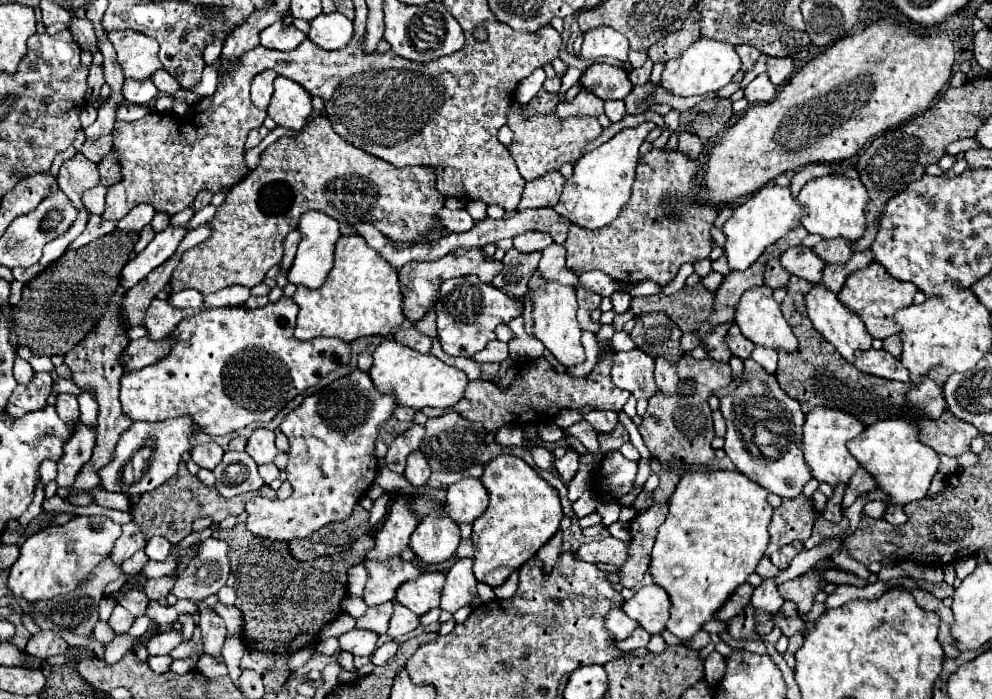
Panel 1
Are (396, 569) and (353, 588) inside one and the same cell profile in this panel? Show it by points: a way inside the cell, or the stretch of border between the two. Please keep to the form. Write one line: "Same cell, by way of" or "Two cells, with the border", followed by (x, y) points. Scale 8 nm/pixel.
Two cells, with the border (363, 563), (366, 566), (368, 572), (368, 578), (364, 589), (363, 597)

